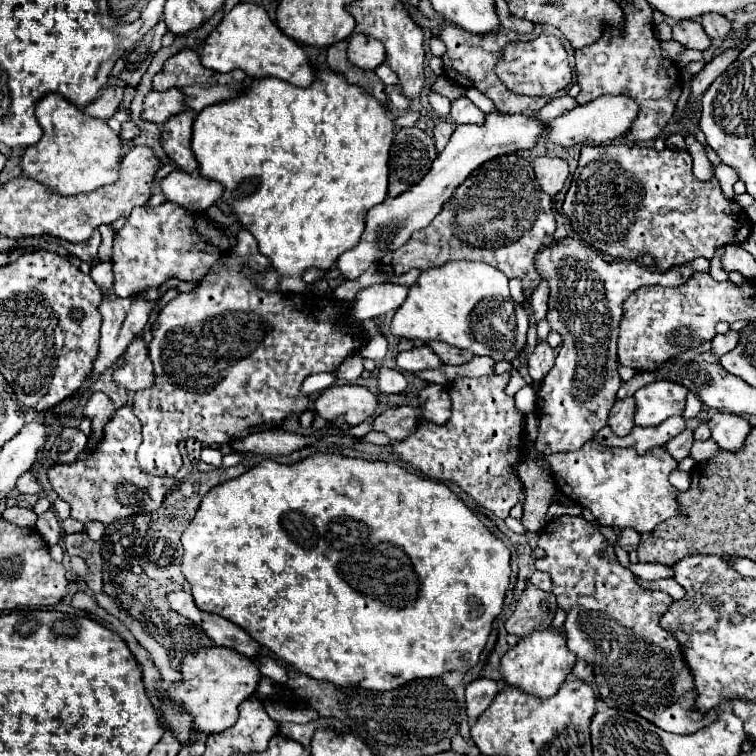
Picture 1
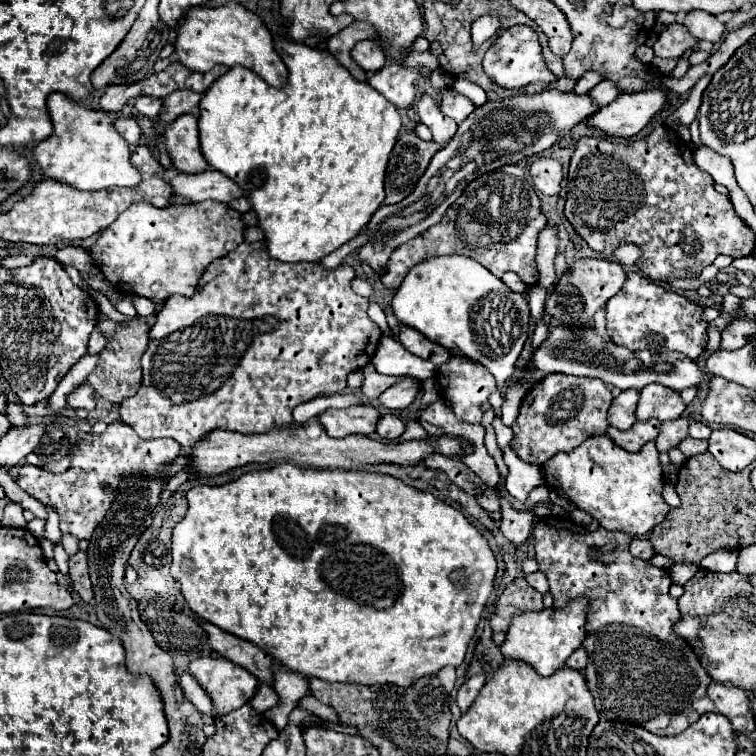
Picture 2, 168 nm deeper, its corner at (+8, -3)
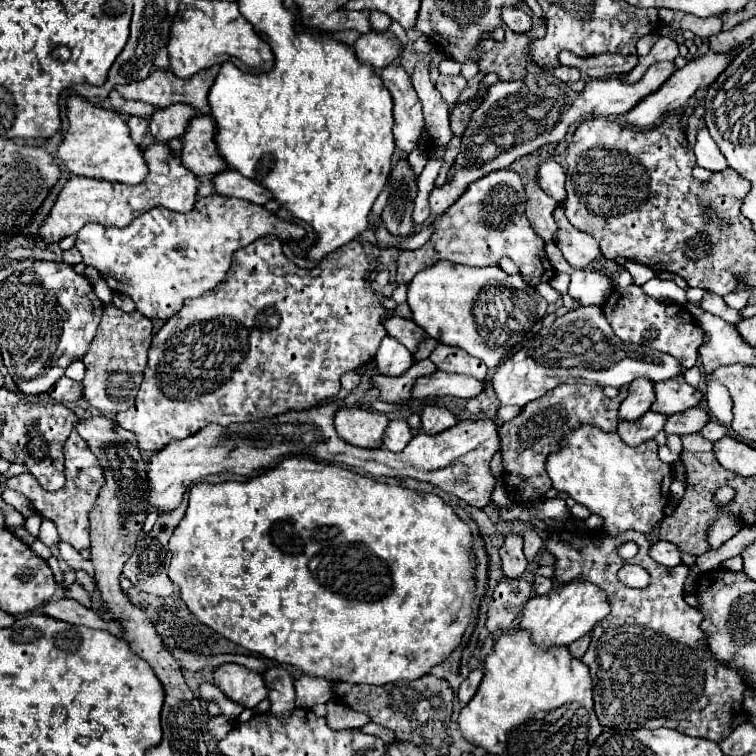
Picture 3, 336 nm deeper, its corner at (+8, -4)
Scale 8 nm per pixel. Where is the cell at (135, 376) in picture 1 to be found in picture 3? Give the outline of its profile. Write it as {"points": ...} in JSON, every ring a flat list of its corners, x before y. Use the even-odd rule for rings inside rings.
{"points":[[113,303,105,305,97,335,91,343,91,349,83,357,87,369,83,379,83,397,91,407,99,411,119,413,133,405,139,385,143,381,151,337,153,325,145,315,119,311]]}

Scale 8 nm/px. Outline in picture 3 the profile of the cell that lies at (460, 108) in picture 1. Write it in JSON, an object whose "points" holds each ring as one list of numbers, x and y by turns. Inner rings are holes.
{"points":[[439,75,439,79,437,79,437,89,439,89,439,93,443,95,443,99,447,101,447,105,449,105,449,111,453,111,459,103,457,103,457,97,461,95,461,91,467,87,467,81,461,77,461,75,457,75,457,77,443,77,443,75]]}

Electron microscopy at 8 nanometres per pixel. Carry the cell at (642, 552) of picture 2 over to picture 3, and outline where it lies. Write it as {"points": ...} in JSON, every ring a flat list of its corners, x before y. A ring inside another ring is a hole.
{"points":[[657,541,655,545,651,545,649,555,651,555,657,563,661,563,661,565,665,565,665,567,675,567,675,565,681,563,681,553,679,553,679,549,673,547,671,543,665,543,665,541]]}

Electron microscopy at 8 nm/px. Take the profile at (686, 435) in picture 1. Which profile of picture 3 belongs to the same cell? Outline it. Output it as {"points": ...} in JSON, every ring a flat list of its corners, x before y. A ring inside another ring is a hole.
{"points":[[693,407,689,411,683,413,675,413,667,419,665,423,665,433,677,433,677,435,685,435,685,433,697,433,703,429,703,425,709,423,709,415,703,407]]}

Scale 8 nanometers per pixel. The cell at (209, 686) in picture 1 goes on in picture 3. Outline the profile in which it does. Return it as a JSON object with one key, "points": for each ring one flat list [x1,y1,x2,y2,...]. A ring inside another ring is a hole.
{"points":[[223,663,213,671,213,683,237,705,253,709,267,697,267,687,261,673,255,673,243,665]]}

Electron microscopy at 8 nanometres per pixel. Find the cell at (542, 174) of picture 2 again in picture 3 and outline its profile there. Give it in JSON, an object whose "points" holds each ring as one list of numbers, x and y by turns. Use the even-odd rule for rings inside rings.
{"points":[[555,161,541,163,537,169,537,177,539,177,541,189,547,195,551,195,557,203,561,203,565,199,565,171,559,163,555,163]]}

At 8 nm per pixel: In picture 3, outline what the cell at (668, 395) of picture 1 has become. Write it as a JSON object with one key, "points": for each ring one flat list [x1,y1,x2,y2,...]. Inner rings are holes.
{"points":[[677,377,671,381,655,383,655,401,651,405,651,411,671,417,675,413,699,405,699,401,701,401,701,391,687,385,683,377]]}

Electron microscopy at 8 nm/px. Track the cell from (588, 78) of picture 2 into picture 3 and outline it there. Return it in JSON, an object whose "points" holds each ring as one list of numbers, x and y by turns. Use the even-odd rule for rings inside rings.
{"points":[[659,37,657,43,651,47,651,51,649,51,645,57,639,57,637,67,635,67,633,71,629,71,629,73,623,73,623,75,617,77,617,79,623,79,623,81,627,81,627,83,637,83,637,81,643,77,643,73,645,73,653,63,657,63,657,61,673,61,677,55,679,55,677,43,675,43,673,39,669,39,669,37]]}

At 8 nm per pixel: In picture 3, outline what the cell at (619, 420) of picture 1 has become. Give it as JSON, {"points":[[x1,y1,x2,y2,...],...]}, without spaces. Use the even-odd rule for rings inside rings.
{"points":[[637,379,629,385,627,397,619,405,619,419,621,421,637,421,643,417,643,413,649,411,651,403,655,399,653,383,649,379]]}

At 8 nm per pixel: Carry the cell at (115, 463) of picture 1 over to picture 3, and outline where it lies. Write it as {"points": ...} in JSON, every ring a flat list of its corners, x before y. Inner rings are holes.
{"points":[[77,431,69,435,69,439,63,445,65,453,65,485,59,491,47,491,41,489,39,481,31,473,23,473,17,477,7,479,7,487,23,493,31,505,39,511,39,515,51,519,57,525,61,541,73,545,77,551,89,549,89,513,93,511,93,505,97,501,97,495,101,487,105,485,105,471,101,465,97,465,97,457,93,457,93,451]]}

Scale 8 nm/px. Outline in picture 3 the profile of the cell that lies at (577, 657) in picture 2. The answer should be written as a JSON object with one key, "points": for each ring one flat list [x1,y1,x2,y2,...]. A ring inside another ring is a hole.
{"points":[[587,635,587,637,581,637,581,641,575,641,575,643,573,643,573,645,569,645,567,649,569,649,569,653,571,653,573,657,581,659,581,657,585,655,587,647,589,647,589,641,591,641,591,635]]}

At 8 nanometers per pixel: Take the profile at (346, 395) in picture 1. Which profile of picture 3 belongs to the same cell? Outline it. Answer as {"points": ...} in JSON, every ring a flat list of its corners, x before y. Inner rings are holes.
{"points":[[343,407,335,413,337,435,351,445,367,449,381,447,381,437,387,423,387,415,359,407]]}

